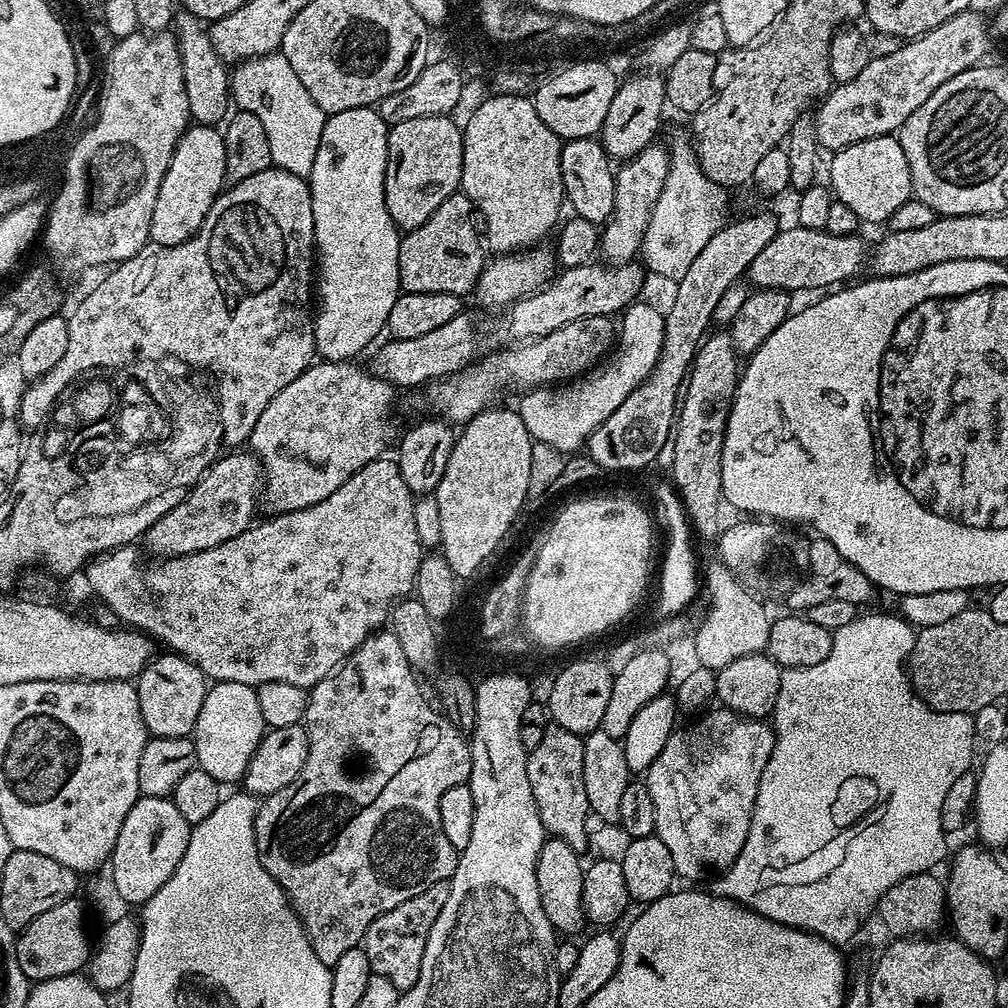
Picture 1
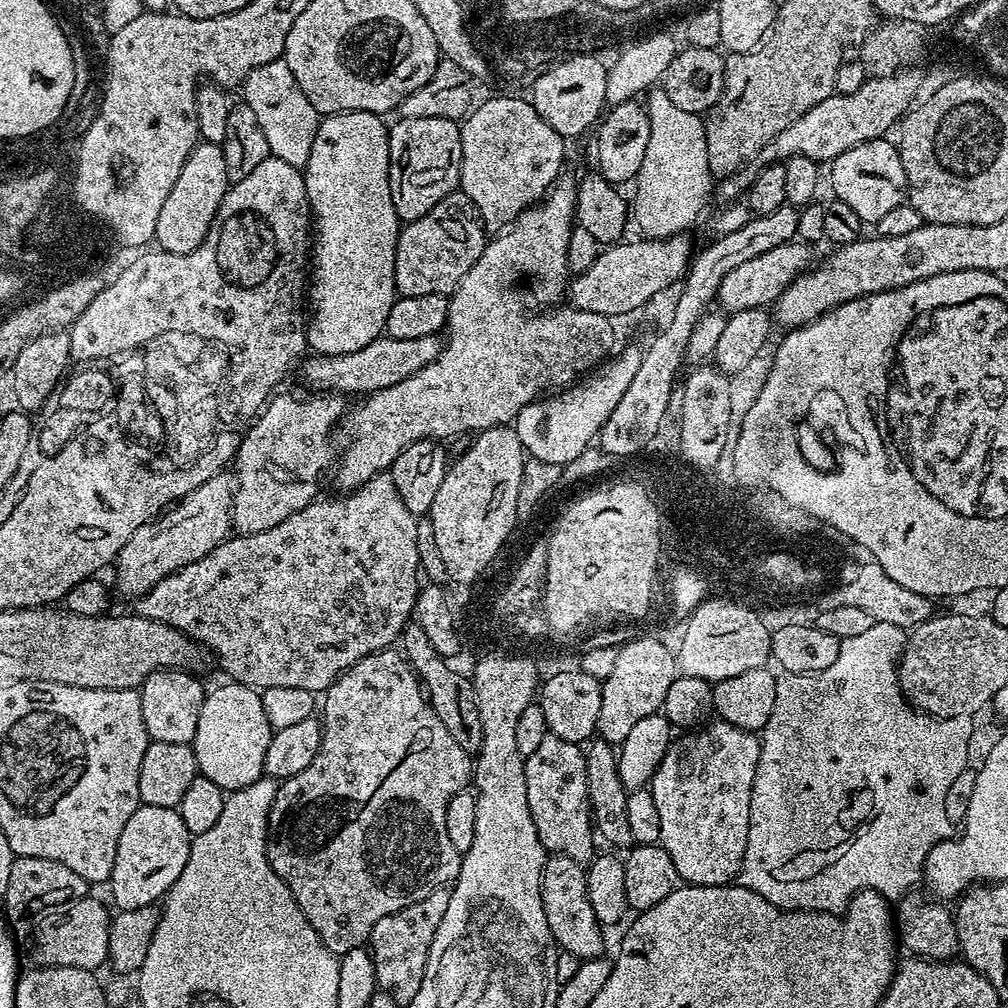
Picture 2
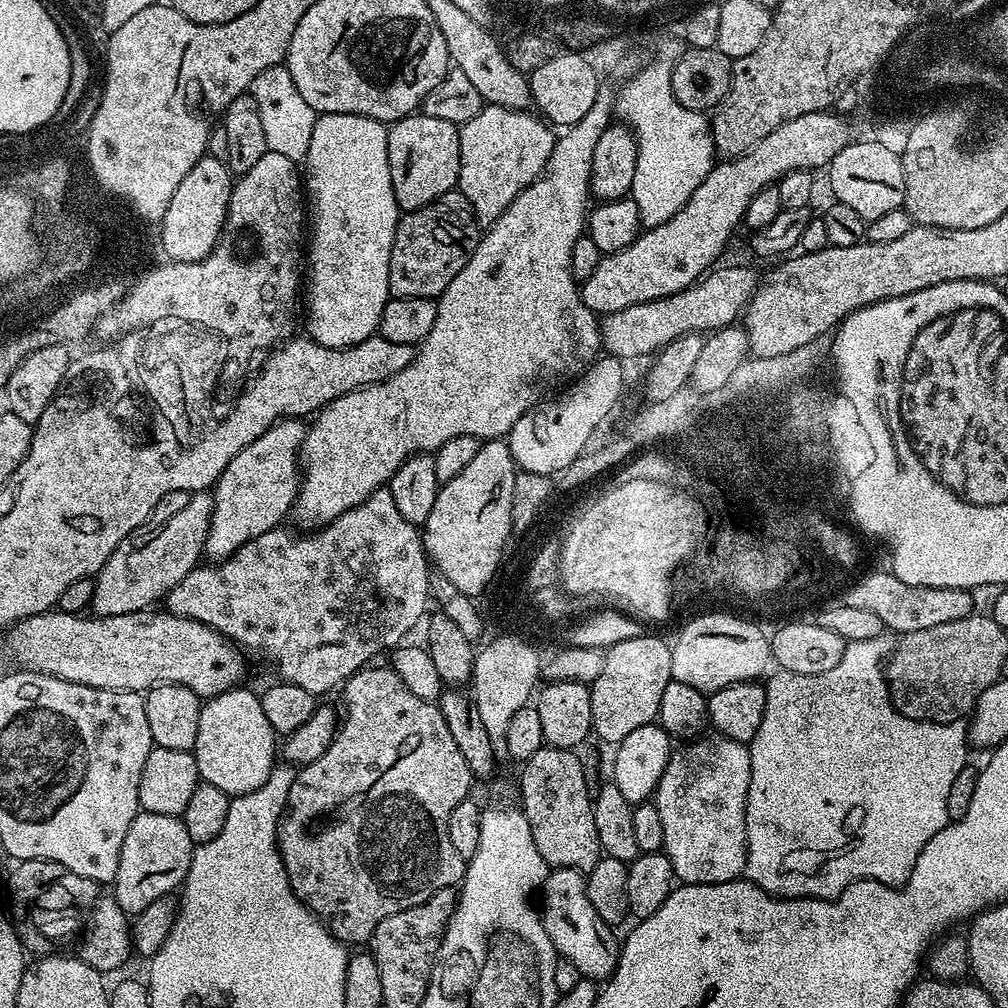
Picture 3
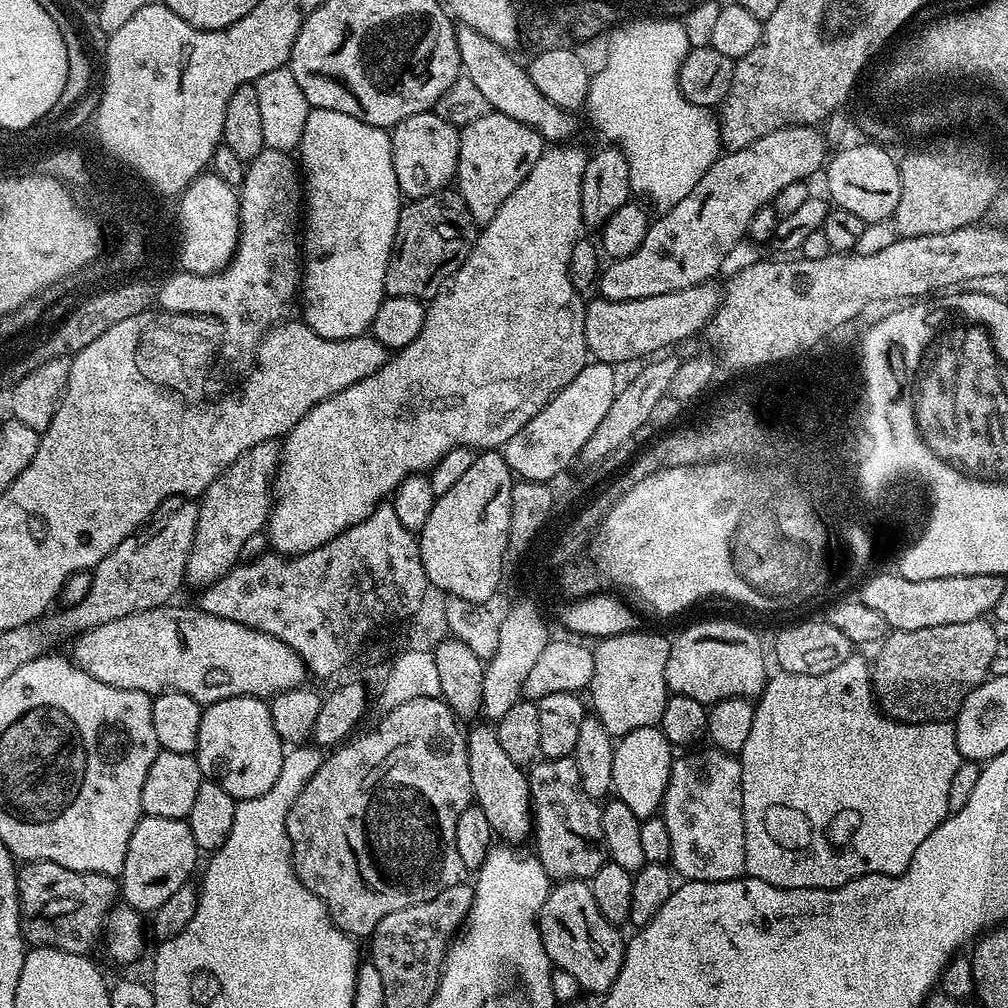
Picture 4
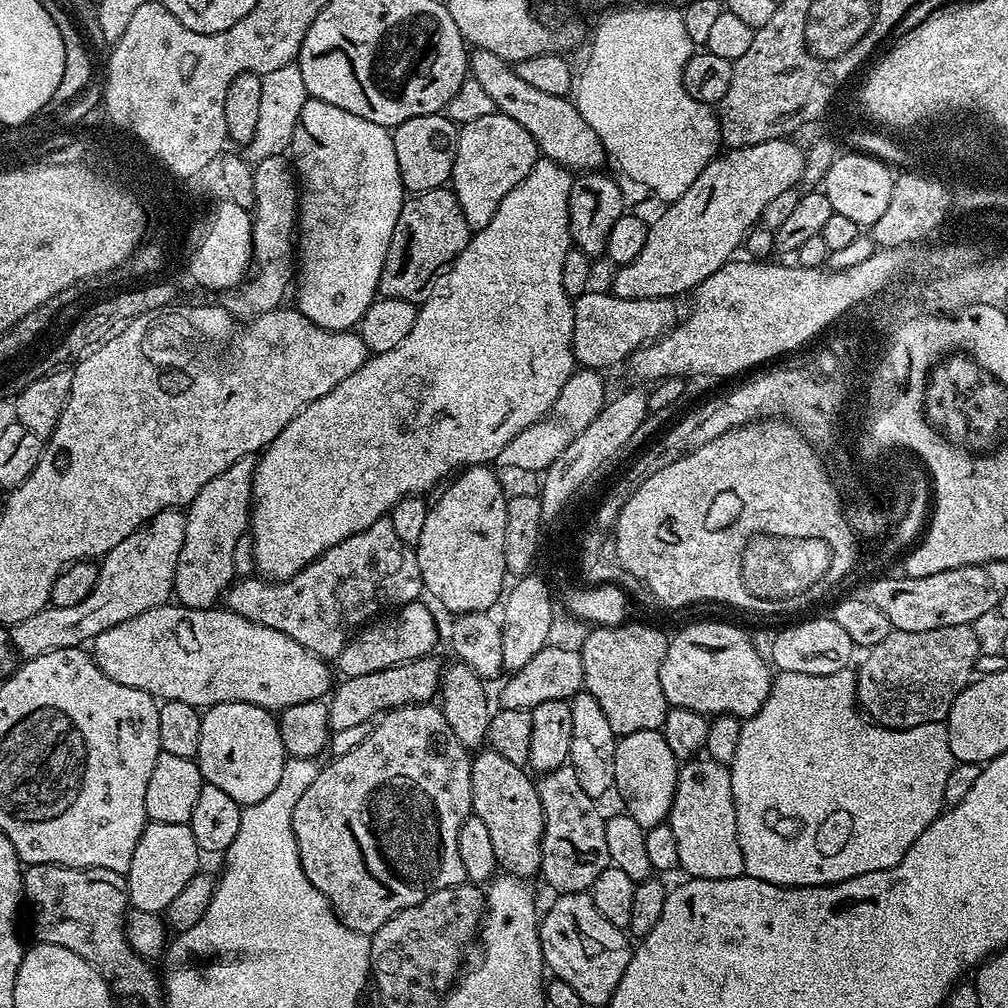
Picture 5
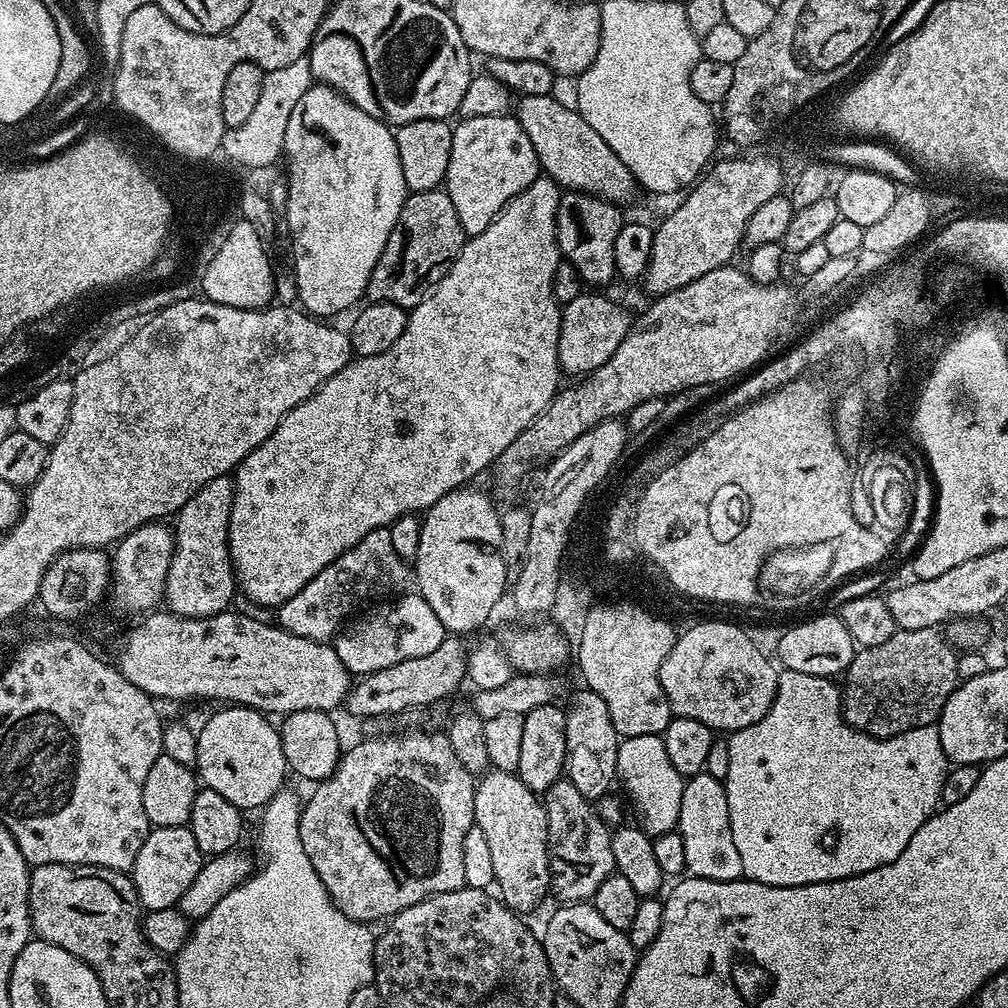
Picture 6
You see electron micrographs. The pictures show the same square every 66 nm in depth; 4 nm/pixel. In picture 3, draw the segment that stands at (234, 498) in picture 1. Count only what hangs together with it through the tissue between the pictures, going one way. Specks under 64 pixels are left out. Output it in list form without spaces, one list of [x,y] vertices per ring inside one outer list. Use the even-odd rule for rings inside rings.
[[[207,491],[193,492],[188,500],[157,532],[148,533],[148,530],[140,530],[125,538],[110,554],[108,561],[102,566],[102,570],[94,577],[94,594],[92,595],[91,611],[97,616],[117,616],[118,614],[134,614],[151,609],[155,600],[163,601],[186,574],[190,574],[201,563],[204,556],[204,543],[210,530],[210,518],[212,517],[212,497]]]

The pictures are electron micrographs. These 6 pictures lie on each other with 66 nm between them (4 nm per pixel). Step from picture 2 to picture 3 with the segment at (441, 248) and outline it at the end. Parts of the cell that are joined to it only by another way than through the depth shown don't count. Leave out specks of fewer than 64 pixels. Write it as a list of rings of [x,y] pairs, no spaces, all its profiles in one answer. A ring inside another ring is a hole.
[[[441,198],[413,212],[405,212],[396,221],[394,246],[390,250],[388,290],[392,296],[439,298],[448,283],[466,266],[470,254],[478,246],[481,225],[467,203],[451,204]]]

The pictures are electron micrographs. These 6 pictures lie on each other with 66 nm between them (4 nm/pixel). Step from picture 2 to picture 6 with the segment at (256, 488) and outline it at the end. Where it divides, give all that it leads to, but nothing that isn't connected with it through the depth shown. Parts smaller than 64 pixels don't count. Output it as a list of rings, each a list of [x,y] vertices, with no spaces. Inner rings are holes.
[[[219,476],[206,482],[206,486],[202,486],[202,490],[198,490],[198,494],[194,494],[194,498],[190,498],[190,502],[175,513],[176,545],[170,570],[166,574],[163,603],[167,611],[176,616],[206,618],[229,611],[231,604],[228,603],[232,595],[237,595],[236,574],[228,553],[228,527],[235,493],[233,477]]]

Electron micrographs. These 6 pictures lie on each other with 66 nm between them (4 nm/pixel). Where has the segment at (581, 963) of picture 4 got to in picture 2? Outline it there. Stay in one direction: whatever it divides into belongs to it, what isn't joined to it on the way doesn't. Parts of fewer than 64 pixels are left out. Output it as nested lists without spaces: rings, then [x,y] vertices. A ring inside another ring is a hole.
[[[549,855],[544,861],[544,873],[540,883],[542,910],[546,910],[546,926],[555,940],[557,949],[574,954],[580,960],[592,960],[605,950],[602,925],[594,918],[594,909],[586,894],[585,865],[574,862],[574,858]]]

